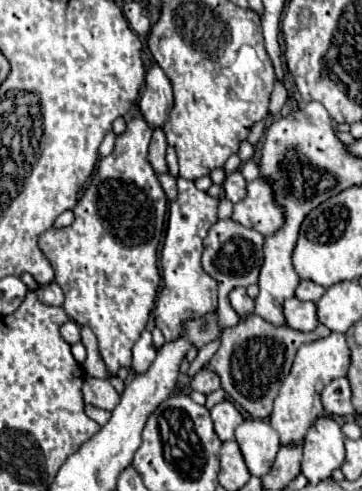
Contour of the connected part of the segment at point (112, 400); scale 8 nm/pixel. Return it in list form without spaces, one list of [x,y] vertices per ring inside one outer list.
[[[85,377],[83,381],[83,401],[87,405],[99,407],[99,409],[107,409],[113,411],[115,405],[119,403],[121,395],[113,389],[113,385],[105,379],[95,379],[95,377]]]

